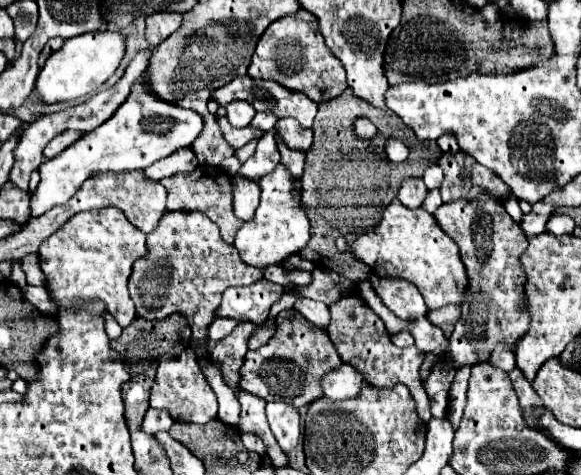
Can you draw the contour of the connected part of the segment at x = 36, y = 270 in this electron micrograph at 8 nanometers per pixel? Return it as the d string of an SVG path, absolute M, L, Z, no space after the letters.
M28 253L22 257L22 267L24 267L24 273L26 273L26 279L28 281L34 281L36 287L48 287L48 281L40 269L40 263L38 263L38 255L36 253Z

